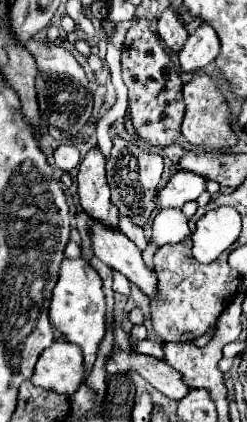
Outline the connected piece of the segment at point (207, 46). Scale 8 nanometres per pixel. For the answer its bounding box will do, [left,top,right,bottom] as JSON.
[178,23,220,73]

